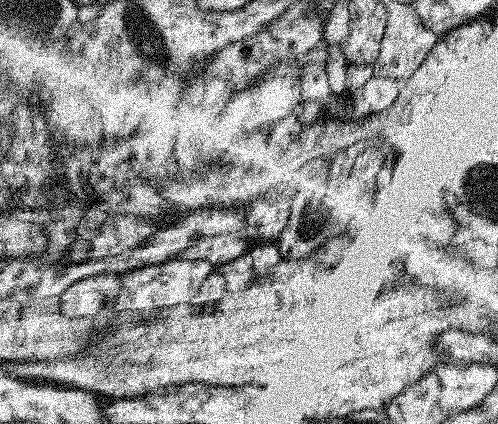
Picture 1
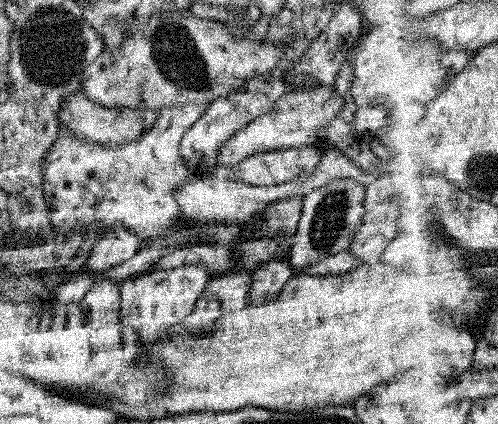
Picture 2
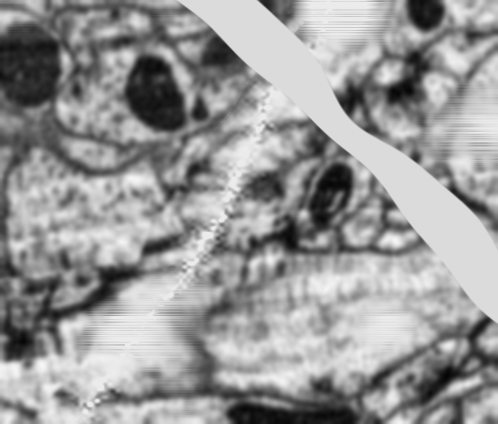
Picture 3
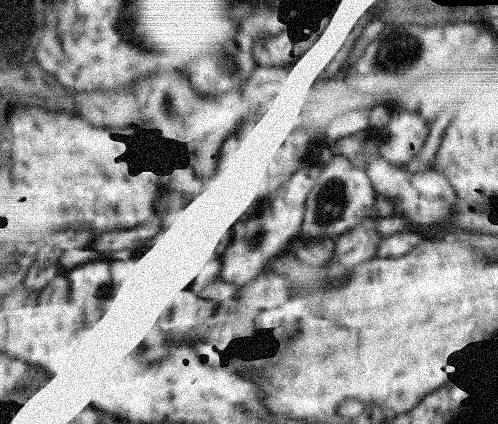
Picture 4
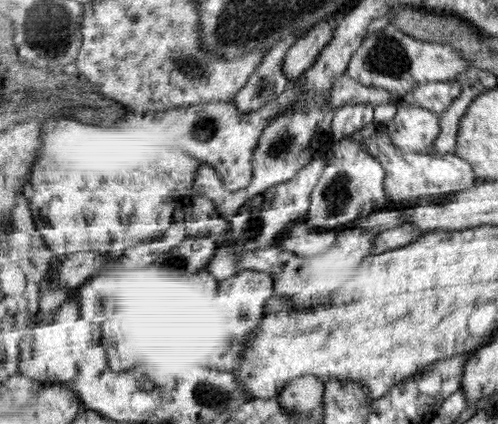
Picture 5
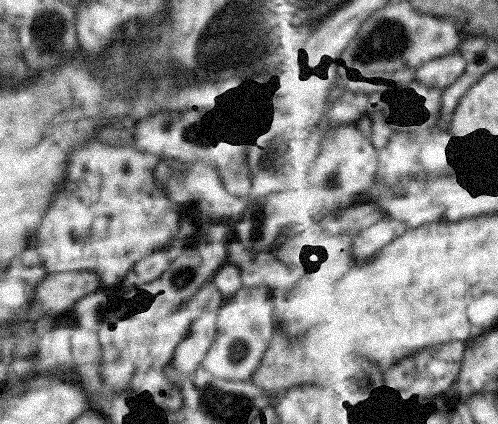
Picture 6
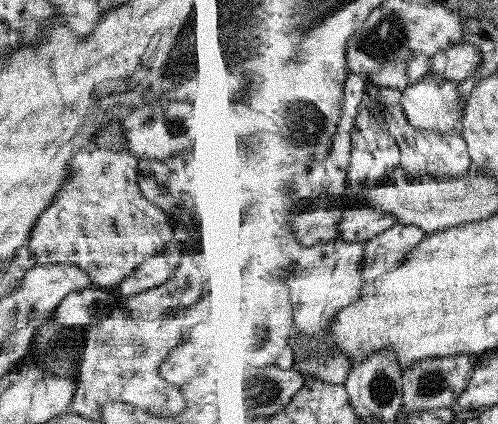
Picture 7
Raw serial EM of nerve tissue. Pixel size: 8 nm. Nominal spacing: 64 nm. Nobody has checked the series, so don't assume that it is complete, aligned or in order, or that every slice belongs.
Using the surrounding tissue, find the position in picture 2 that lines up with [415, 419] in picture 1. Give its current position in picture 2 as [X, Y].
[385, 412]

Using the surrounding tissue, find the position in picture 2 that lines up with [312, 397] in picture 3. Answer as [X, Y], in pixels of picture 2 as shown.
[302, 406]

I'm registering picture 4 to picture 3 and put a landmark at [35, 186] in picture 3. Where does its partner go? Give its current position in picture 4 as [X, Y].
[40, 139]

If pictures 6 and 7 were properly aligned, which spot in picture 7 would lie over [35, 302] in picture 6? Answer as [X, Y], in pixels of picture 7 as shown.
[28, 291]

